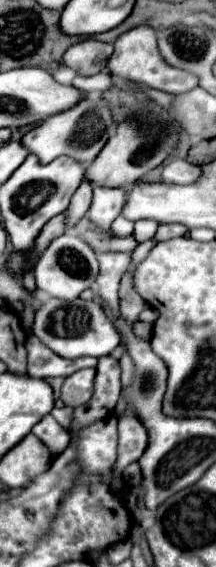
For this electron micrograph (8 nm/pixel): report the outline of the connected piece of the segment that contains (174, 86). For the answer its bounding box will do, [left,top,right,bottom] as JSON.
[106,25,198,93]

